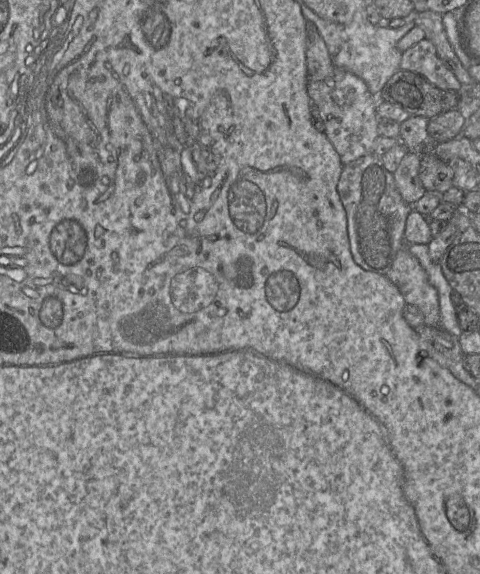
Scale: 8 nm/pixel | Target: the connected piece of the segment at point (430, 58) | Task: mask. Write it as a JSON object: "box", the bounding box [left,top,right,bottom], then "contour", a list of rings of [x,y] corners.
{"box":[400,38,464,90],"contour":[[[426,38],[402,53],[400,69],[417,72],[444,90],[464,89],[455,74],[439,58],[434,44]]]}

